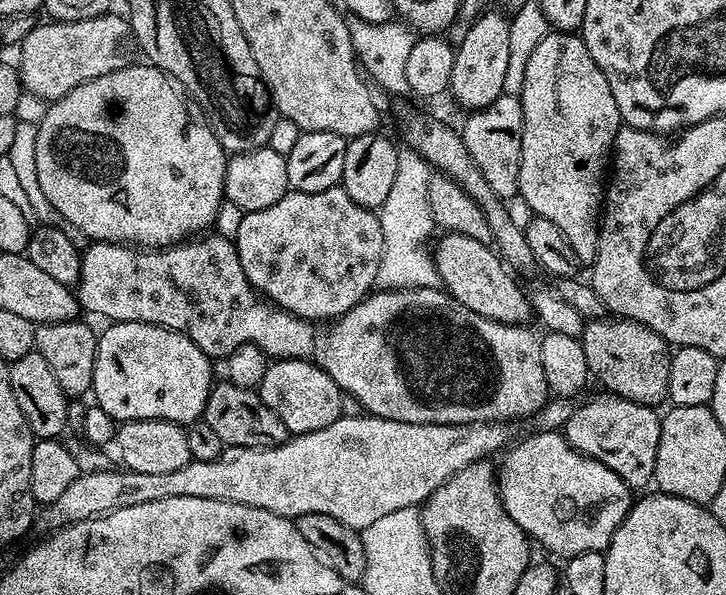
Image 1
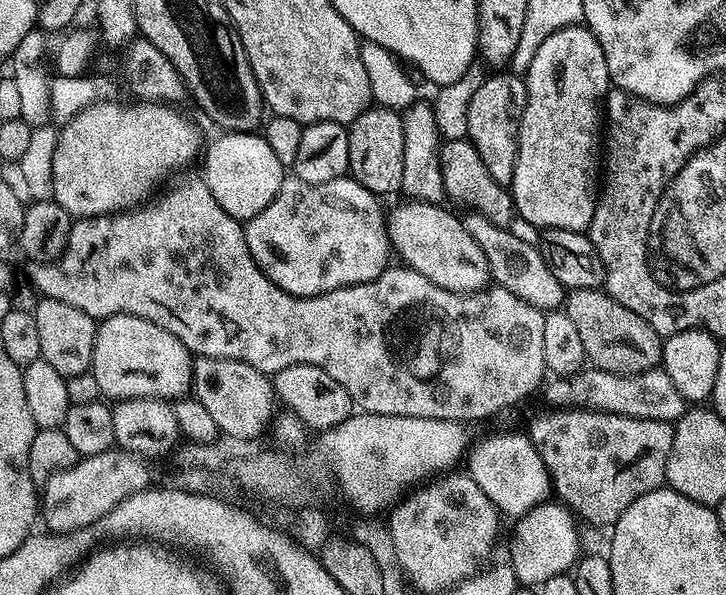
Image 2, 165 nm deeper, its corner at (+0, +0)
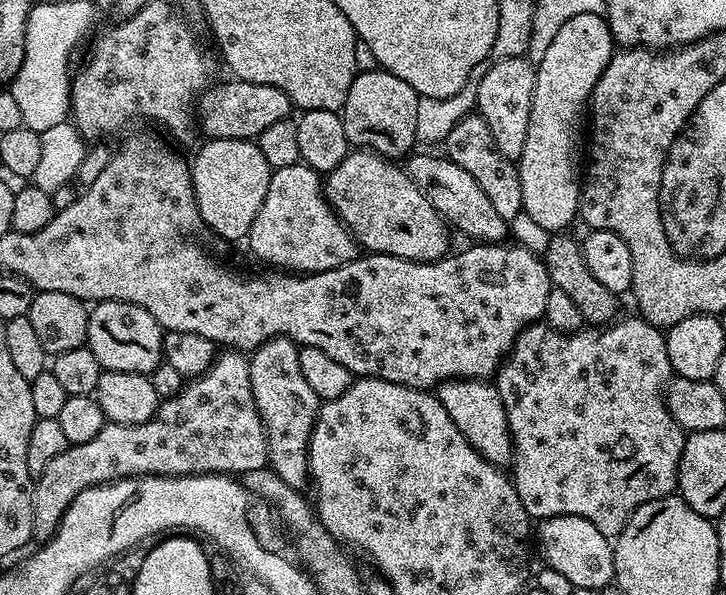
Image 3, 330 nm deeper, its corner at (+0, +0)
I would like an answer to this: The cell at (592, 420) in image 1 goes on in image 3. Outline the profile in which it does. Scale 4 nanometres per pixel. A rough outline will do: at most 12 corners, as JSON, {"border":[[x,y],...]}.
{"border":[[665,333],[516,335],[494,376],[533,521],[615,538],[677,491]]}

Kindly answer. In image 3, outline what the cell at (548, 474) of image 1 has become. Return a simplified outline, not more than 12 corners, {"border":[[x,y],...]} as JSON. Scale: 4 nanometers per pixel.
{"border":[[445,380],[438,395],[464,437],[492,464],[512,462],[495,383]]}

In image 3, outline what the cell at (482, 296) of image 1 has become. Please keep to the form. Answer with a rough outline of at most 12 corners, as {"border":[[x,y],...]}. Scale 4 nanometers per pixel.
{"border":[[349,151],[323,181],[361,249],[430,264],[449,225],[403,167]]}

